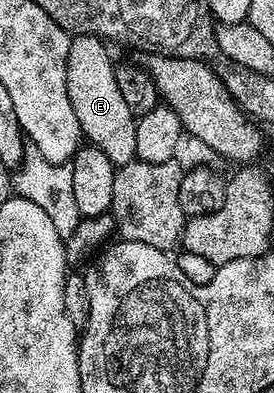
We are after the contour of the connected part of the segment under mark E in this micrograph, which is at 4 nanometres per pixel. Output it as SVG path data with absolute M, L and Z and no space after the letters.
M75 35L69 42L67 57L67 93L71 99L72 110L79 121L82 136L90 143L98 146L107 159L111 159L114 165L120 167L136 158L136 114L133 114L123 95L120 94L119 85L115 80L115 63L107 51L106 42L95 36Z

